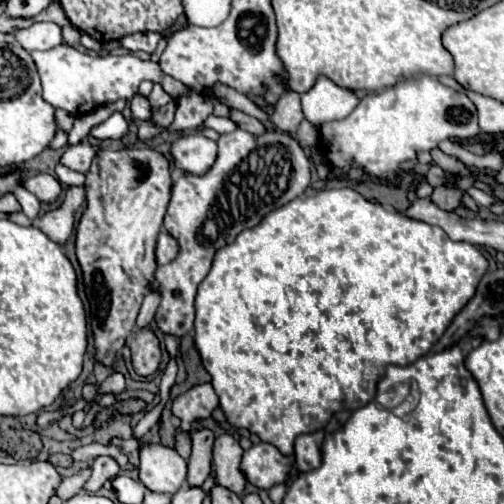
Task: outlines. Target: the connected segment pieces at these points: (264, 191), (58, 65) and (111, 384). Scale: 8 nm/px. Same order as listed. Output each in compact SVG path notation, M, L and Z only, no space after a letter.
M238 128L232 134L222 134L220 136L220 140L218 140L218 158L216 158L214 166L206 174L194 176L194 174L182 172L182 170L174 170L174 174L178 174L178 176L176 176L174 186L172 186L172 200L170 200L170 206L168 206L168 212L166 212L166 218L164 218L164 228L172 238L178 240L180 252L170 264L158 266L156 272L154 272L154 278L158 282L156 292L162 296L162 302L160 302L158 310L156 310L154 320L156 320L158 330L164 336L172 334L176 338L182 338L184 334L188 334L188 330L194 328L194 296L196 296L196 288L206 278L206 274L208 274L208 270L212 266L214 254L220 248L232 244L242 230L256 228L262 222L262 218L266 214L270 214L272 210L292 202L298 196L302 196L304 190L310 184L312 172L310 172L310 162L308 162L304 150L288 134L274 130L274 132L266 132L264 136L256 138L256 136L248 134L246 130Z
M60 44L52 50L46 52L32 52L32 58L36 62L36 68L42 78L42 96L48 104L54 108L62 108L70 112L72 116L88 114L96 106L114 102L120 98L132 98L138 92L138 84L142 80L152 80L164 88L164 92L172 94L172 98L178 98L188 92L188 88L174 80L172 76L164 74L160 70L158 62L152 60L142 60L136 54L122 54L122 56L100 56L92 58L68 44Z
M112 370L100 388L100 392L112 392L112 394L120 394L124 390L126 390L126 376L118 370Z

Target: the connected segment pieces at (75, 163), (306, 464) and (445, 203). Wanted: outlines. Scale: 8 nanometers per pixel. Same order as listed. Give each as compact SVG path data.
M88 140L76 144L76 146L66 146L62 158L60 158L60 164L70 168L70 170L76 170L76 172L82 172L86 174L88 168L90 168L90 162L96 154L96 146L92 146Z
M312 432L312 434L302 434L296 438L294 444L294 456L296 456L296 466L300 472L316 470L320 468L320 446L324 442L324 432Z
M440 184L440 186L434 188L430 200L432 200L438 208L442 208L442 210L446 210L446 212L454 212L456 208L462 206L462 196L464 196L464 192L462 192L458 186Z

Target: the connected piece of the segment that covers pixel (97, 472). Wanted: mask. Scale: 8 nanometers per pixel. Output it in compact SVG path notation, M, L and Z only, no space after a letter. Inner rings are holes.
M98 456L92 464L92 476L84 484L86 492L98 492L106 480L114 480L120 472L118 462L112 456Z

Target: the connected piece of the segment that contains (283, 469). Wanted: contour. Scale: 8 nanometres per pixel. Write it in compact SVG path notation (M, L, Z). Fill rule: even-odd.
M256 444L244 452L242 470L250 484L256 488L268 490L276 484L284 484L290 478L290 470L294 466L294 456L280 454L280 450L272 444Z

